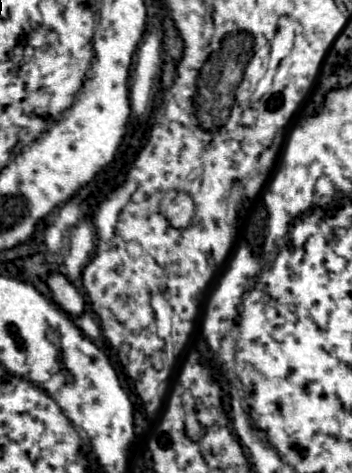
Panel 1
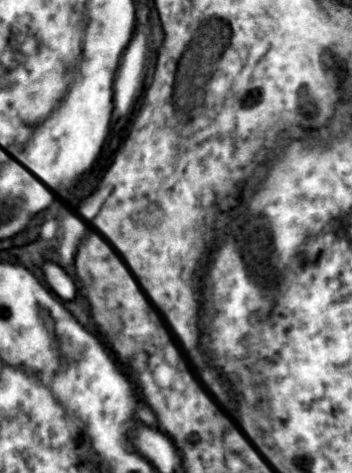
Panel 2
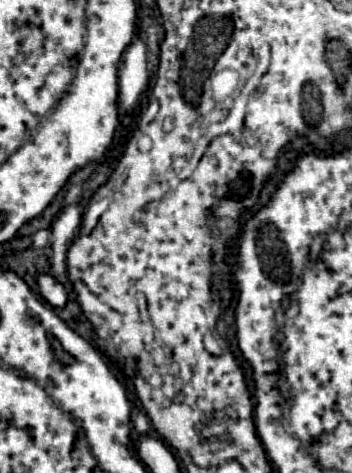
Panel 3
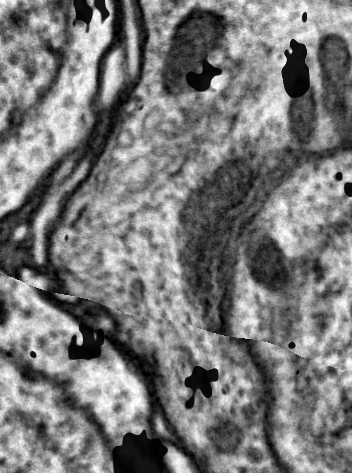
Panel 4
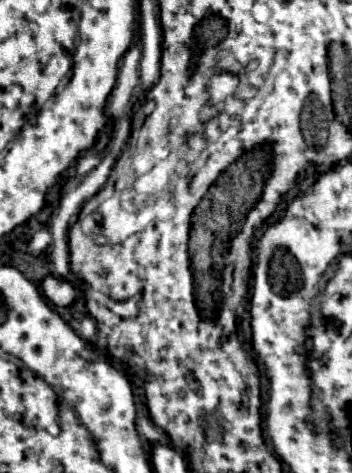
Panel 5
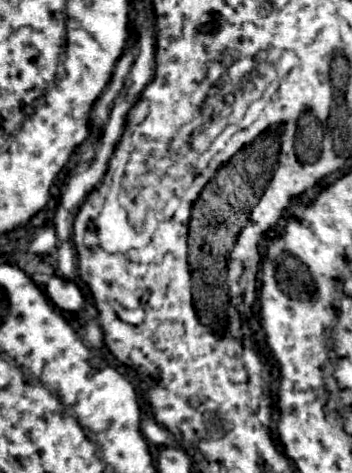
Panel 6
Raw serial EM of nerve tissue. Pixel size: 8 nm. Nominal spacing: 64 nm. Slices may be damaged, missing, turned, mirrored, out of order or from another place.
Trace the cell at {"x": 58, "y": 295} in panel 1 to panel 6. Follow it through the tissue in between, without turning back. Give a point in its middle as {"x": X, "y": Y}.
{"x": 65, "y": 294}

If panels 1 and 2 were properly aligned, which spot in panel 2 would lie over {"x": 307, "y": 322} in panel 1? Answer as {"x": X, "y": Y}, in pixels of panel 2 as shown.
{"x": 317, "y": 339}

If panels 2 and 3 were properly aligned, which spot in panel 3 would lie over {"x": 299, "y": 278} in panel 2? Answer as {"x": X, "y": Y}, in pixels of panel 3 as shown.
{"x": 306, "y": 269}

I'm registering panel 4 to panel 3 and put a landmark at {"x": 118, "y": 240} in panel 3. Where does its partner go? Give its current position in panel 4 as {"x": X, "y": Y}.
{"x": 106, "y": 230}

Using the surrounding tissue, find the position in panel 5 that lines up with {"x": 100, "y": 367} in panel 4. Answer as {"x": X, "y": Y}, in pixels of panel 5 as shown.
{"x": 84, "y": 371}

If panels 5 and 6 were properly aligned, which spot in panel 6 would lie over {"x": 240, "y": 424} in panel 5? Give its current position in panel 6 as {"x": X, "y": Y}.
{"x": 244, "y": 424}

